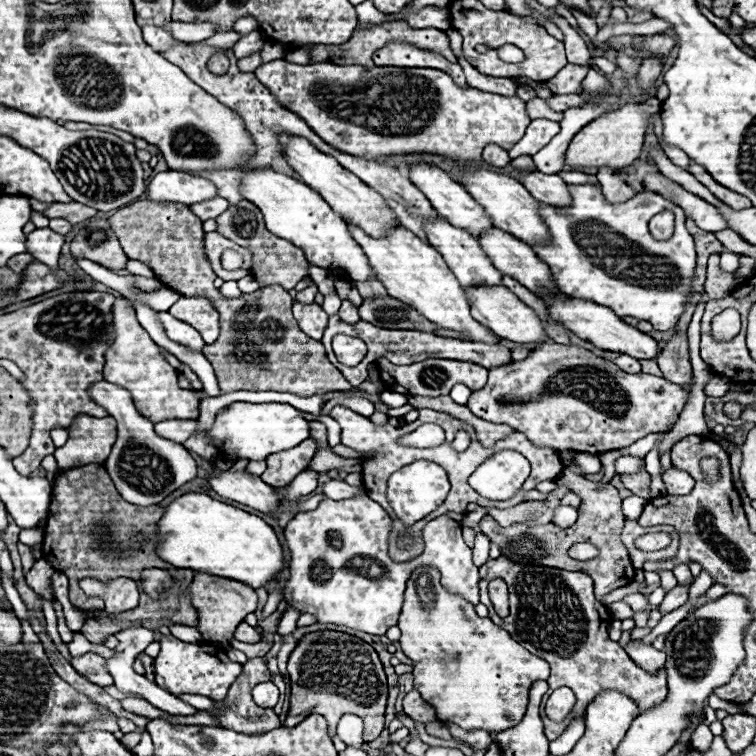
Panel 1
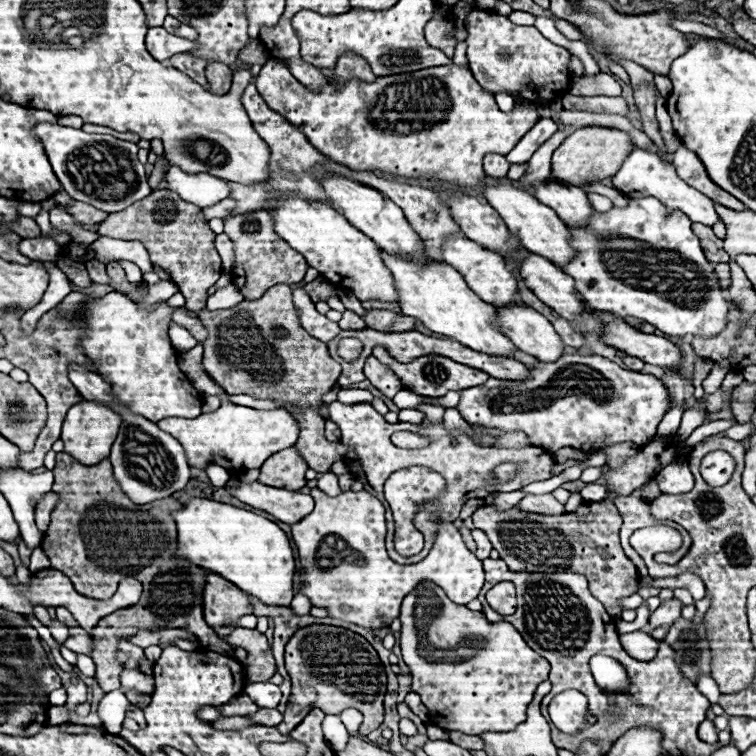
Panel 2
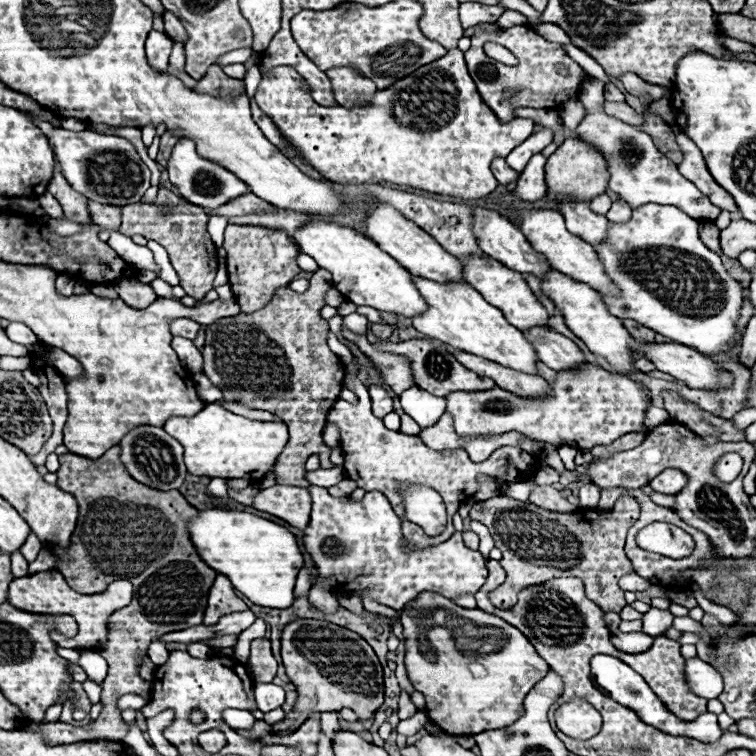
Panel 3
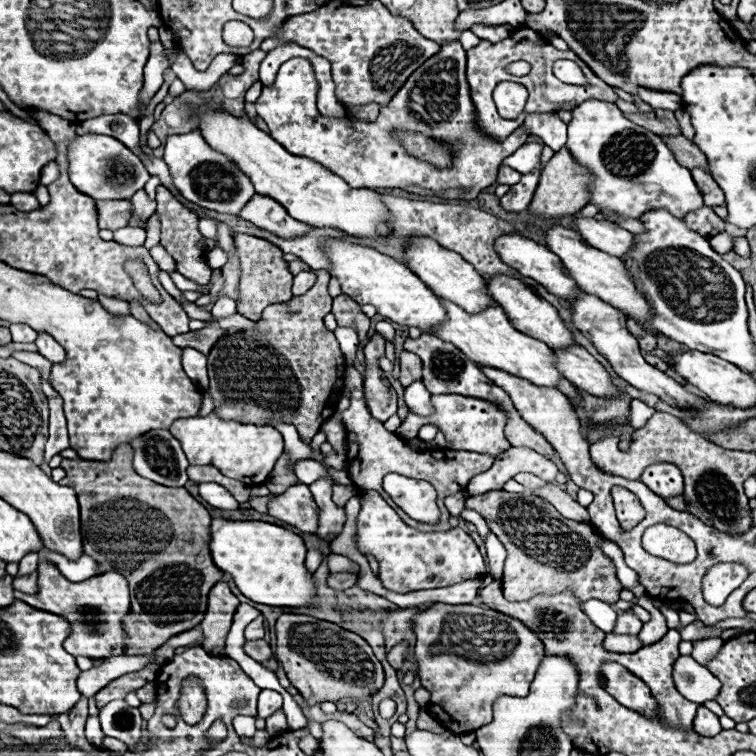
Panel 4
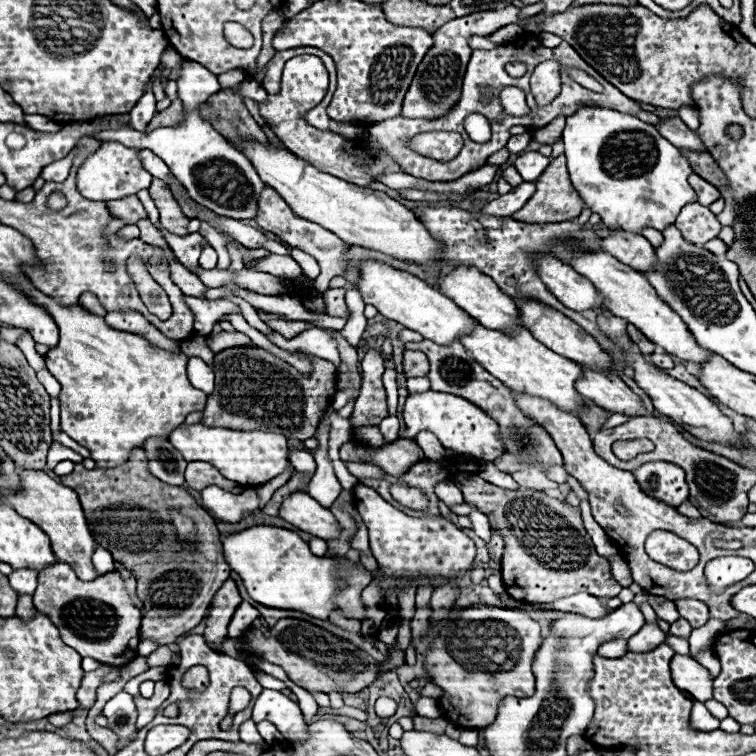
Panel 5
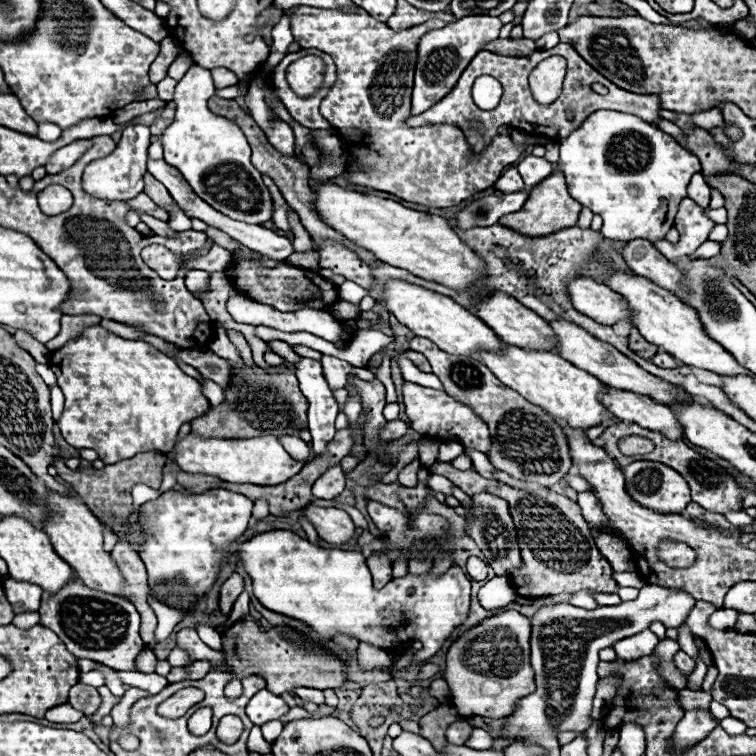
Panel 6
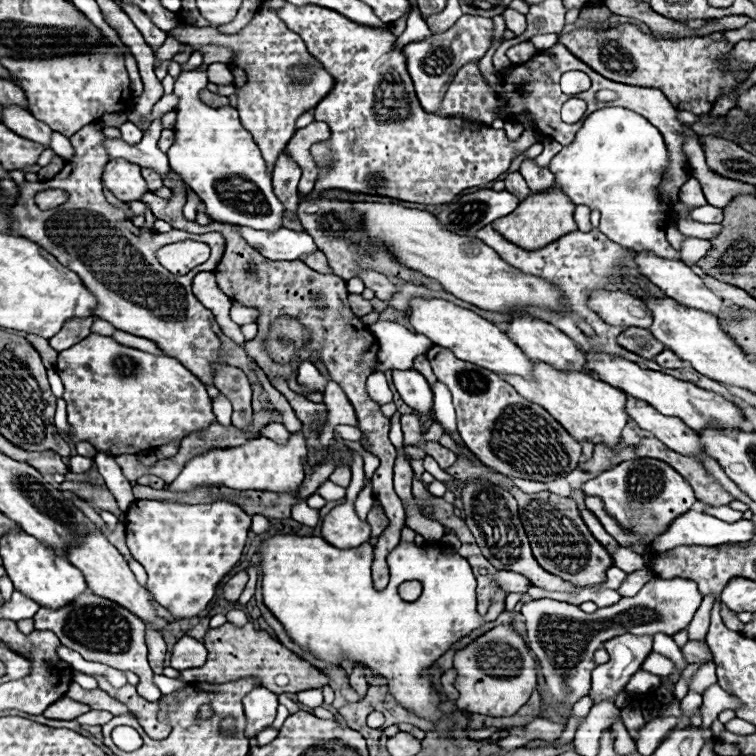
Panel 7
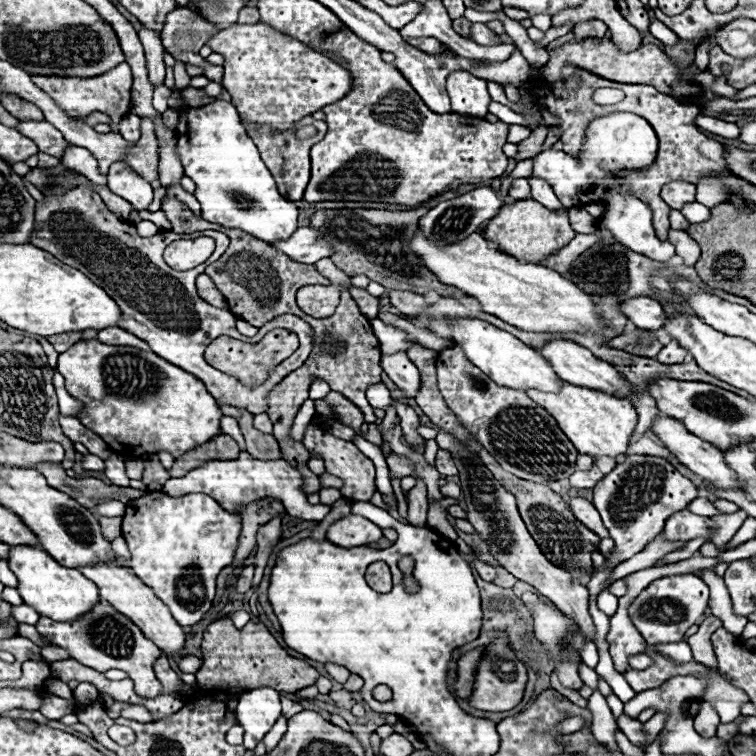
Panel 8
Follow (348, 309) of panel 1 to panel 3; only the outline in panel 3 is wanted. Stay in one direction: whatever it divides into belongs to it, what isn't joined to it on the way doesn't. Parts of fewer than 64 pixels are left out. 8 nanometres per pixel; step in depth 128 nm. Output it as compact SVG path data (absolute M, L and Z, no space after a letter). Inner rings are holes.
M352 312L352 314L344 316L342 328L348 328L348 330L354 332L354 334L366 334L366 330L368 330L368 320L366 320L364 316Z

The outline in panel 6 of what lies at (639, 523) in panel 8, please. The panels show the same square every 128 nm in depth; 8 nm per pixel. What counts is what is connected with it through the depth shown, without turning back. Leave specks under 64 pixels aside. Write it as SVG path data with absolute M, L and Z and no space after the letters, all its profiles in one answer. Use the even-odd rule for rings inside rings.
M638 460L638 462L632 462L630 466L622 468L622 472L626 476L626 490L630 492L630 496L638 504L642 504L650 510L664 512L664 514L682 512L690 502L690 488L688 488L686 480L682 478L682 474L678 474L676 470L672 470L670 466L666 466L662 462ZM566 474L566 476L564 476L564 480L566 480L566 484L568 484L568 486L572 486L576 492L586 492L586 490L590 490L590 484L588 484L582 476Z

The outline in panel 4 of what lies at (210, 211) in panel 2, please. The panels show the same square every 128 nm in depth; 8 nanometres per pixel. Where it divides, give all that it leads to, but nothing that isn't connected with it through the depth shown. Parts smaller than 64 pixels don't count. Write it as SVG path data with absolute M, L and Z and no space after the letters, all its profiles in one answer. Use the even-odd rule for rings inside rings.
M254 194L238 216L282 238L292 238L296 234L308 232L308 224L290 218L288 212L276 200L260 194Z

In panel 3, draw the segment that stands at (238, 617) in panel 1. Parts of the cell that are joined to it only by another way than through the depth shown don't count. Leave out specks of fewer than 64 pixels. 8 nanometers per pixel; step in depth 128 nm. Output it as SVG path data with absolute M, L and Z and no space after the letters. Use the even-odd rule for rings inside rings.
M216 576L216 582L208 594L208 606L204 612L204 626L214 626L224 614L248 610L248 606L236 596L232 584L224 576Z

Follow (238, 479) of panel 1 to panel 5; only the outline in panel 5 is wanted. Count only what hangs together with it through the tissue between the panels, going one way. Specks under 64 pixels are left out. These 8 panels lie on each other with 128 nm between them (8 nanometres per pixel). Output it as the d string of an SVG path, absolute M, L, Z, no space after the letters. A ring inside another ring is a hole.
M308 492L290 494L284 500L278 516L294 524L296 528L312 536L320 536L324 540L336 538L340 534L340 526L332 512L322 508Z

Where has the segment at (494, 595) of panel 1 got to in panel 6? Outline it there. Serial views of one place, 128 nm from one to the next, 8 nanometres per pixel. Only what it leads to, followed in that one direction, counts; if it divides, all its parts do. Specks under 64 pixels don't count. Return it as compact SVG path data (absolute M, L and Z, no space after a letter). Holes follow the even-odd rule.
M435 462L429 470L431 473L445 476L468 496L480 494L480 490L488 490L490 494L496 494L508 502L518 532L522 556L522 566L516 572L510 572L508 576L512 586L516 588L516 594L524 598L542 598L578 590L594 590L604 594L618 592L618 584L612 578L612 568L608 560L598 552L594 538L590 536L588 524L582 518L580 506L574 500L546 488L536 492L514 490L502 482L482 478L473 468L458 470L450 462Z

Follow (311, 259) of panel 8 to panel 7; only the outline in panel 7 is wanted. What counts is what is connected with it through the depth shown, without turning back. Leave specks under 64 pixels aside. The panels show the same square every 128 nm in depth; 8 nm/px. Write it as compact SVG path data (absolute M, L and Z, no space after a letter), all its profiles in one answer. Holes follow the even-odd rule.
M232 226L232 228L240 232L244 240L252 248L260 250L260 254L264 254L268 260L296 260L302 254L318 250L306 232L294 232L286 228L280 228L276 232L254 230L248 226Z

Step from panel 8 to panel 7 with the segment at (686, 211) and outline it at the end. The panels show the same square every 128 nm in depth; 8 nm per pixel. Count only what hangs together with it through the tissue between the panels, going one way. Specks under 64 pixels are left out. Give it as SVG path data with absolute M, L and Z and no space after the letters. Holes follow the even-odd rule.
M702 206L702 208L694 208L690 212L690 216L696 220L696 222L702 222L702 224L718 224L722 222L722 210L718 208L712 208L712 206Z

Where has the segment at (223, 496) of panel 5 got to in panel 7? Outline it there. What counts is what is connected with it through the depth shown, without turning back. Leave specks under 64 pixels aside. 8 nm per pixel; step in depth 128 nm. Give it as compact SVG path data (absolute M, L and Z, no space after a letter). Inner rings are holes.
M136 500L126 512L126 544L148 572L148 590L176 618L198 616L212 600L218 582L240 560L250 516L232 502L176 504Z

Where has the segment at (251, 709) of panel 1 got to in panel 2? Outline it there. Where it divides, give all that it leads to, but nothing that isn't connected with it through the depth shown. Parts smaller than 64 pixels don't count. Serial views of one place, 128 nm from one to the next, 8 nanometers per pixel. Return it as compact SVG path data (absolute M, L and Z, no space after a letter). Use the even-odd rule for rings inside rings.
M234 628L234 632L224 640L228 644L240 644L248 652L248 658L244 660L244 684L270 680L276 674L272 650L266 642L266 636L258 630ZM260 708L258 712L248 714L246 718L250 718L254 724L260 726L278 726L282 722L282 714L278 710L266 710L266 708Z

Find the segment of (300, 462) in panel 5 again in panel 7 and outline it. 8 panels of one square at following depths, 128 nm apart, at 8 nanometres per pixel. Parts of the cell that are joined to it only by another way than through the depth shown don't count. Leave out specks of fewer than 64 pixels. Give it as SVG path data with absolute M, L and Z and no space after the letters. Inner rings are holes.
M276 422L268 424L266 428L262 428L260 434L270 438L270 440L274 440L274 442L280 442L280 444L286 444L288 438L290 438L290 432L284 428L284 424L276 424Z

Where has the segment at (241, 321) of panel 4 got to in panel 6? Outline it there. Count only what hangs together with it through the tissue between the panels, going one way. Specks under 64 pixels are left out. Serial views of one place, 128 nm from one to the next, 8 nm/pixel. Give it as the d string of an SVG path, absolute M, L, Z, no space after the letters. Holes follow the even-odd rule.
M322 354L322 366L324 366L324 376L328 380L328 386L332 390L338 390L338 388L344 388L346 386L346 378L348 374L352 372L352 366L336 356L328 356L328 354Z

